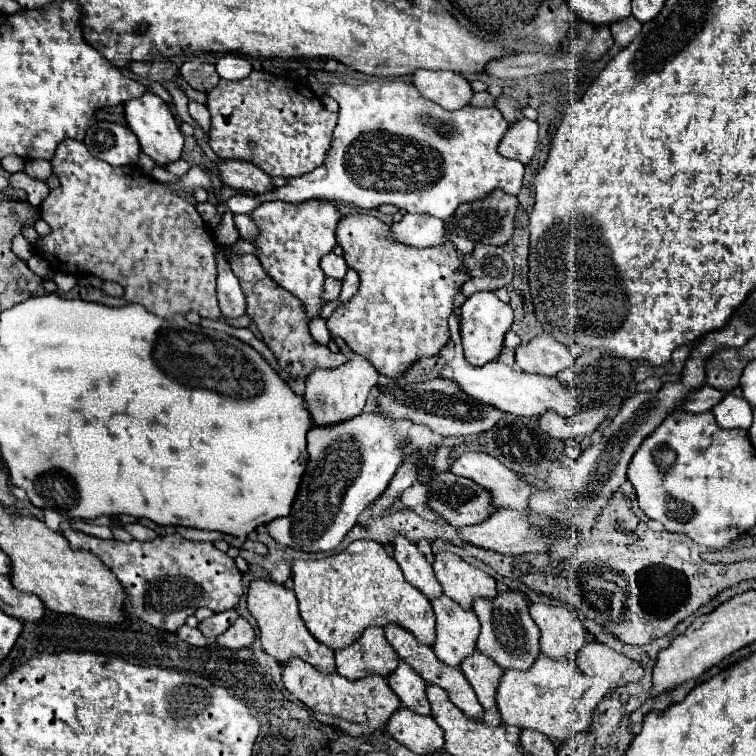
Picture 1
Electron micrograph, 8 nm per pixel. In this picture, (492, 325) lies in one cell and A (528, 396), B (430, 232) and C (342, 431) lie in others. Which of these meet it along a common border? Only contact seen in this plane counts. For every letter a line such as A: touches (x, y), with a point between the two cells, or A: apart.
A: touches (463, 350)
B: apart
C: apart

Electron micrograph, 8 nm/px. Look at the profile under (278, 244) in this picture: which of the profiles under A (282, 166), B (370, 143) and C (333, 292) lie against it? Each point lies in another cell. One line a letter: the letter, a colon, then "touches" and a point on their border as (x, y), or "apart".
A: apart
B: touches (309, 200)
C: touches (322, 290)

